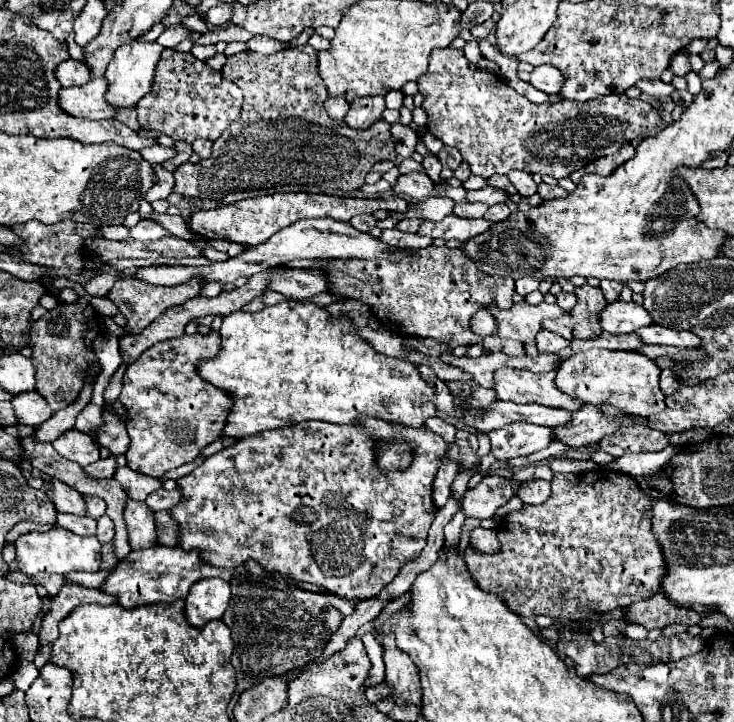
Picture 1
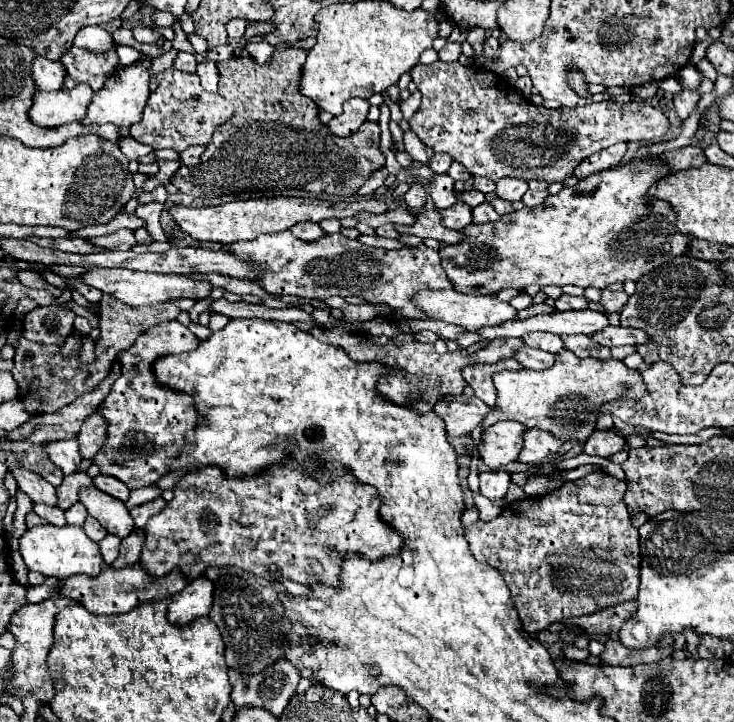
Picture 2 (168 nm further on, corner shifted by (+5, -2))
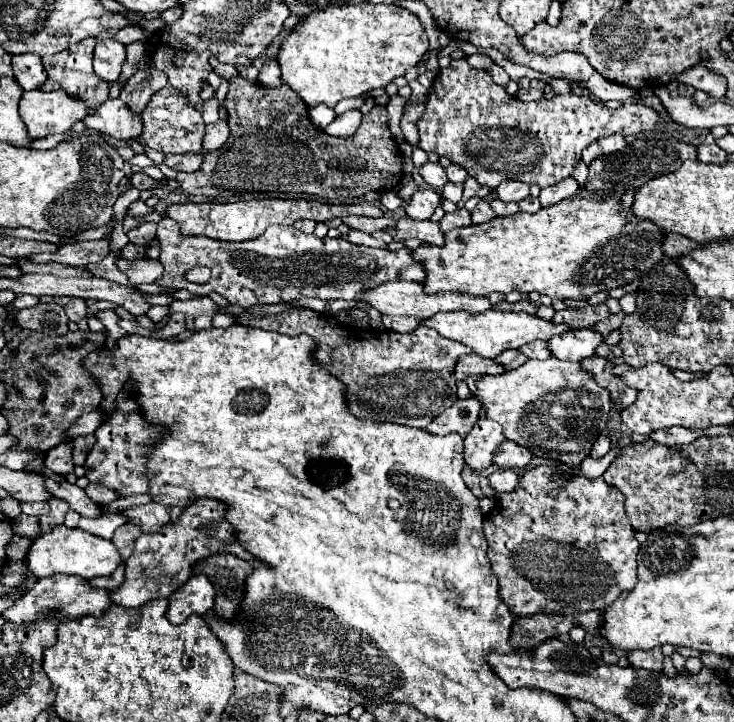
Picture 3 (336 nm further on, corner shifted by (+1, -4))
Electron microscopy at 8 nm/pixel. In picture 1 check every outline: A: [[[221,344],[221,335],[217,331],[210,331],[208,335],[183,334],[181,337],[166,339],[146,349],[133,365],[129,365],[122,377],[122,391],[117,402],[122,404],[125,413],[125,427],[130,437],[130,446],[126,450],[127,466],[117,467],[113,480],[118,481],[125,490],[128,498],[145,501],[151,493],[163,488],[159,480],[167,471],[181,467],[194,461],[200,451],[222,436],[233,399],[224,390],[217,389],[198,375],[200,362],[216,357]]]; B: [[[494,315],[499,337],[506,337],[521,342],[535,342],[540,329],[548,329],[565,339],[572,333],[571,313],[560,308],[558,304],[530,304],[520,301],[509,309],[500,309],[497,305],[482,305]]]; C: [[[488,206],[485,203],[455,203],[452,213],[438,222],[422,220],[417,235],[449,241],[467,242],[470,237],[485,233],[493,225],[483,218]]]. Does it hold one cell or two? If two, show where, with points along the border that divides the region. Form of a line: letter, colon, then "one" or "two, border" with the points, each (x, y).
A: two, border (127, 466), (144, 475), (159, 478)
B: two, border (566, 311), (560, 317), (545, 319), (540, 324), (542, 327)
C: two, border (450, 214), (463, 218), (482, 218)

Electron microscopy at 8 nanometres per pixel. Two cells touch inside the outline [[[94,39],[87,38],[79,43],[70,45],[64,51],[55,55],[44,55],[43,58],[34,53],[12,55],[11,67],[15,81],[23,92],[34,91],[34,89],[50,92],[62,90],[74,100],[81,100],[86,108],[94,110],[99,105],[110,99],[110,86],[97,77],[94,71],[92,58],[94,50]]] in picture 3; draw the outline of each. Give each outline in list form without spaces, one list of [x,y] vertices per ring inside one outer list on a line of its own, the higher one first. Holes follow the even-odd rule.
[[[87,38],[79,43],[70,45],[69,48],[55,55],[44,55],[42,64],[46,72],[46,83],[38,87],[38,90],[44,90],[44,92],[62,90],[66,95],[73,97],[74,100],[81,100],[82,104],[85,104],[86,108],[91,110],[110,99],[109,84],[99,79],[93,68],[93,43],[94,39]]]
[[[34,53],[12,55],[11,67],[15,81],[23,92],[34,91],[46,83],[42,58]]]

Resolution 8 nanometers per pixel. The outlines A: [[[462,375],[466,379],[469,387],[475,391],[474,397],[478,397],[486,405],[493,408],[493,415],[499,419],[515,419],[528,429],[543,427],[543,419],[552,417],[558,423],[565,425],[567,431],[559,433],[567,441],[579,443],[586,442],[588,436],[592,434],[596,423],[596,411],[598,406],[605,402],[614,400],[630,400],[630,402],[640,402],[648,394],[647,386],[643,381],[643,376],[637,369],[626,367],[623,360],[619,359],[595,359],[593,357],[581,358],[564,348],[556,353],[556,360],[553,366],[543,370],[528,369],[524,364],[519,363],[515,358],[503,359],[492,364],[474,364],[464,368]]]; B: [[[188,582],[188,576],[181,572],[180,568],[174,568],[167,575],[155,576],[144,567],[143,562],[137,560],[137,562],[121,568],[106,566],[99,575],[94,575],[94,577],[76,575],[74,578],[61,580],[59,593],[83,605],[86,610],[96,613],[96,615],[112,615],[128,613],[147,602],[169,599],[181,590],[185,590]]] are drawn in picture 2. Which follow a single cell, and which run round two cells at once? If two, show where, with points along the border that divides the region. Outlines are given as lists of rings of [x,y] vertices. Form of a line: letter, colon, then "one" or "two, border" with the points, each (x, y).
A: two, border (525, 369), (503, 369), (492, 378), (492, 383), (496, 389), (496, 400), (492, 407)
B: one

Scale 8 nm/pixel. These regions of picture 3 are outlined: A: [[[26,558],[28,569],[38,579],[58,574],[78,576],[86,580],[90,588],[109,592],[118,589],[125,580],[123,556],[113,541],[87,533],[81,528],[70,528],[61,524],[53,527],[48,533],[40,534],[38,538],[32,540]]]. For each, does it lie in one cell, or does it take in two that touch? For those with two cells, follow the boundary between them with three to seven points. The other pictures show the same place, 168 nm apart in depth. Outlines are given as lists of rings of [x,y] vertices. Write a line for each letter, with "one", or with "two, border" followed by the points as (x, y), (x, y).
A: two, border (123, 564), (121, 563), (108, 575), (93, 576), (86, 580)

